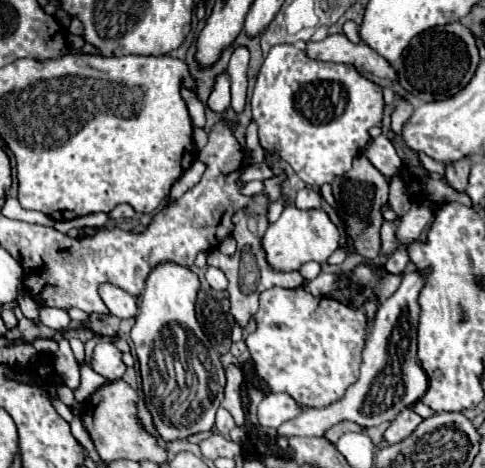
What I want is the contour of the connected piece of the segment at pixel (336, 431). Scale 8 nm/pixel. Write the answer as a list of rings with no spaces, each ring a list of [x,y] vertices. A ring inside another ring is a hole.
[[[344,421],[341,422],[332,428],[330,428],[325,434],[324,437],[327,438],[330,442],[333,442],[333,444],[336,444],[337,440],[346,432],[356,432],[361,431],[362,427],[350,422],[350,421]]]

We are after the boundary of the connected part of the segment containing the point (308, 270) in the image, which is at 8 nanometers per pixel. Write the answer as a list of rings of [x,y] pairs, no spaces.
[[[307,262],[307,264],[301,266],[299,272],[301,272],[301,276],[303,276],[305,280],[313,280],[313,278],[319,276],[319,272],[321,272],[321,264],[319,264],[319,262]]]

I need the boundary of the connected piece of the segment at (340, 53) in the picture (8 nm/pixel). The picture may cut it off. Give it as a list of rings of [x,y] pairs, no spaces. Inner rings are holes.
[[[343,34],[327,36],[321,42],[309,42],[305,54],[321,62],[351,64],[363,78],[369,78],[379,86],[389,86],[397,78],[393,66],[385,58],[381,58],[373,48],[369,48],[367,44],[353,44]]]

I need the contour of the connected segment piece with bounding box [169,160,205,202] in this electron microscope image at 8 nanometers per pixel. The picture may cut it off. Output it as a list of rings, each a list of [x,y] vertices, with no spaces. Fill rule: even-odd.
[[[193,162],[193,166],[189,168],[189,170],[185,170],[183,172],[183,176],[173,184],[173,188],[171,188],[171,194],[169,194],[169,202],[173,202],[173,200],[177,200],[179,196],[183,196],[189,188],[193,188],[199,180],[201,180],[201,174],[205,172],[205,164],[203,162]]]

